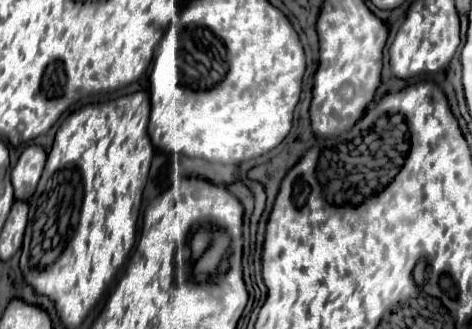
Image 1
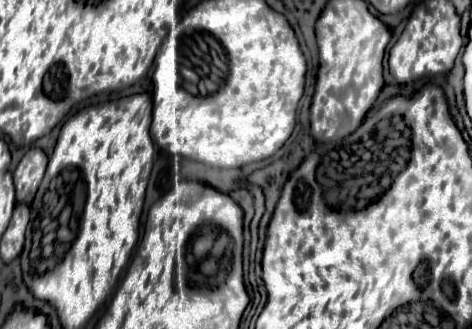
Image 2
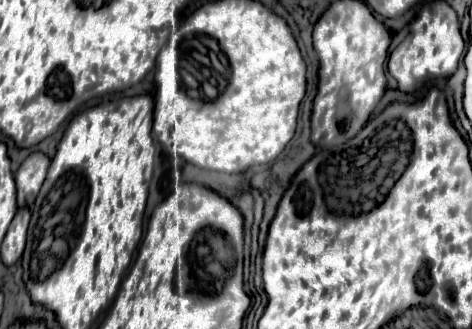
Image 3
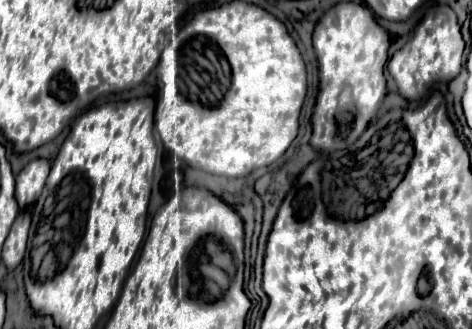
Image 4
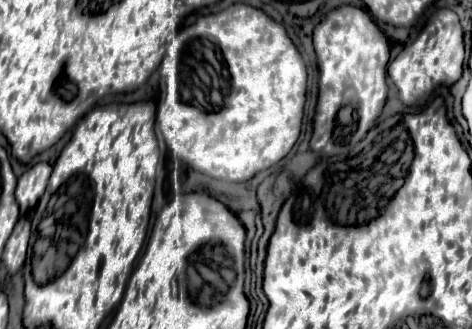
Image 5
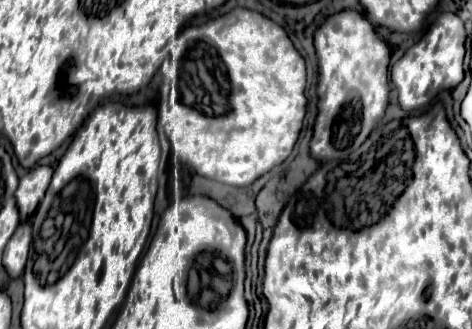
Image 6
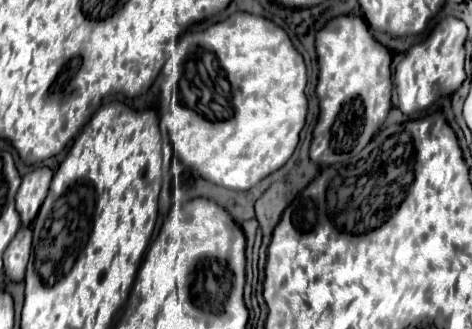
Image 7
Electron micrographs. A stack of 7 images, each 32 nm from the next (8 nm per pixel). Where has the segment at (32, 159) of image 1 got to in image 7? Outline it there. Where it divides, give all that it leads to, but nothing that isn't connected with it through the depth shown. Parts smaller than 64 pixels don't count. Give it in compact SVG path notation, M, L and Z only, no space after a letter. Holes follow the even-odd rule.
M36 168L22 178L22 184L20 184L20 190L16 196L16 208L20 212L22 226L26 226L26 228L32 226L46 194L48 194L50 180L52 180L50 168Z

